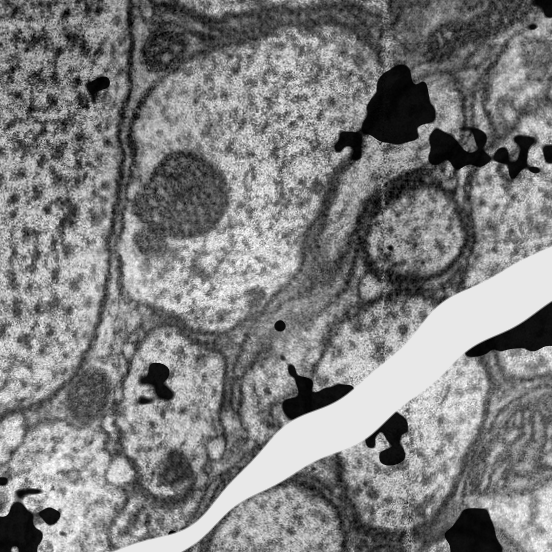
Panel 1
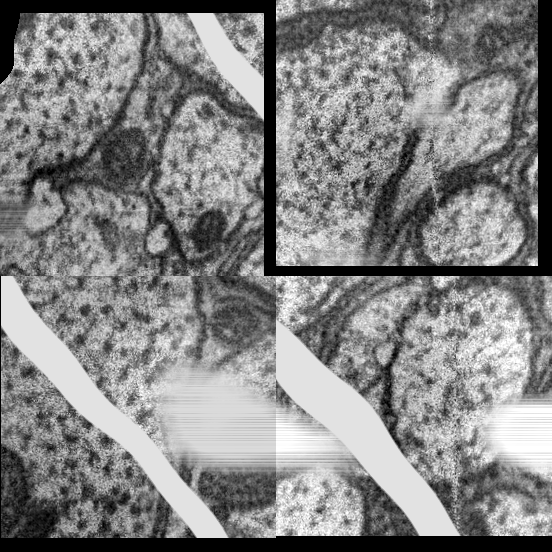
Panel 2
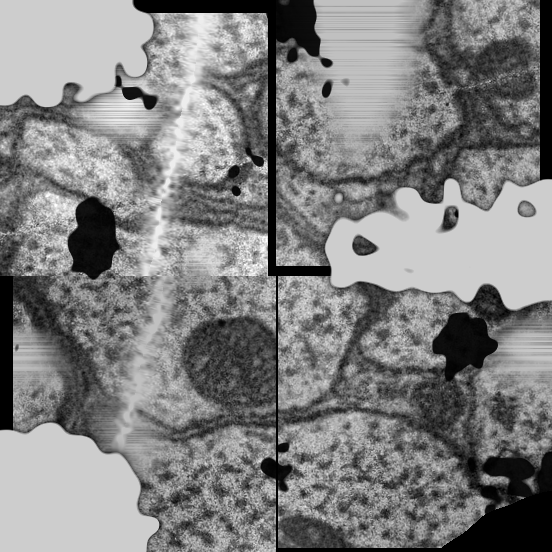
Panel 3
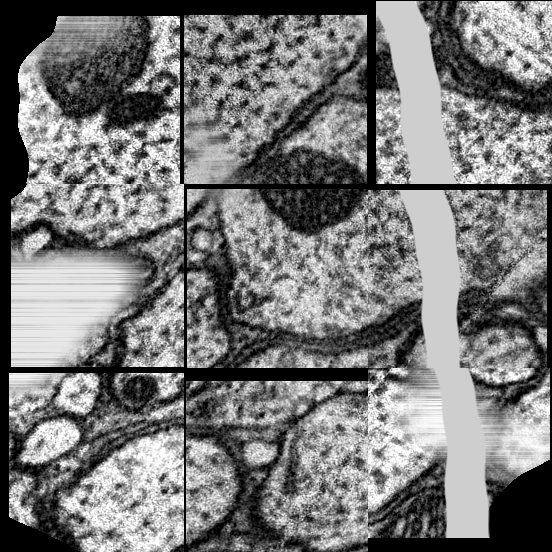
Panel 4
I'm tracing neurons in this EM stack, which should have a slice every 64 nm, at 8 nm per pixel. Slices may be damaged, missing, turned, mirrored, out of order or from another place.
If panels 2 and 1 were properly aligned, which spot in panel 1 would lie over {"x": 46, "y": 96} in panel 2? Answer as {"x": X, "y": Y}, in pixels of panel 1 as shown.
{"x": 14, "y": 342}

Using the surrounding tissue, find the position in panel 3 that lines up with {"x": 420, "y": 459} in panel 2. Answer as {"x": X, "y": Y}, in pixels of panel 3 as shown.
{"x": 447, "y": 128}

